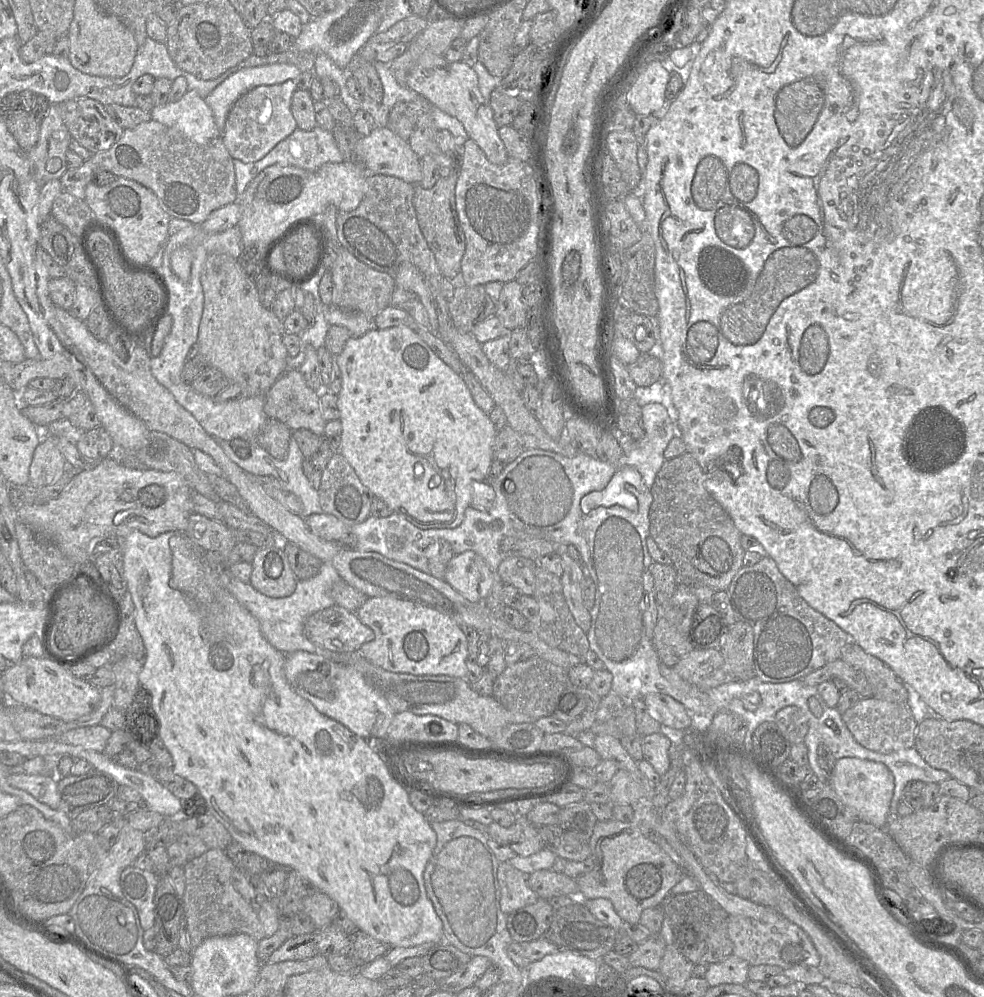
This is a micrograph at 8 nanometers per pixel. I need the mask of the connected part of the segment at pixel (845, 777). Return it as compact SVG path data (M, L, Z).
M843 757L836 760L828 784L859 820L878 828L886 828L891 818L891 801L895 787L894 776L886 765L866 759Z

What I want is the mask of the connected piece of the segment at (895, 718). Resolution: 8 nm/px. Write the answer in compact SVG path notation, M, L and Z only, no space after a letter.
M872 697L861 698L856 705L842 714L842 719L854 739L869 750L891 753L914 747L918 723L908 702L889 702Z

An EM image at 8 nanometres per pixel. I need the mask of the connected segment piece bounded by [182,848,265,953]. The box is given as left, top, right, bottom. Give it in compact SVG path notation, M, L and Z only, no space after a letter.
M211 848L184 866L185 892L182 897L191 953L210 937L246 934L255 941L265 937L254 903L245 900L231 883L235 865L222 849Z

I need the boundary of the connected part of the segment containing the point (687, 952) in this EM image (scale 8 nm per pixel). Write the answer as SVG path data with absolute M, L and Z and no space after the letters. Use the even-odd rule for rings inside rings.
M701 889L682 894L670 892L660 908L670 919L673 945L692 964L719 963L733 954L733 943L728 935L730 916Z

